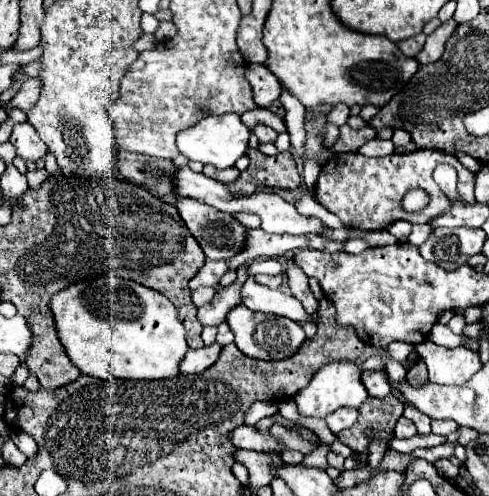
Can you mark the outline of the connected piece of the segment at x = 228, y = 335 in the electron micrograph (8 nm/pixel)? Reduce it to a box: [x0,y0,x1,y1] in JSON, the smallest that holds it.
[217,321,233,347]

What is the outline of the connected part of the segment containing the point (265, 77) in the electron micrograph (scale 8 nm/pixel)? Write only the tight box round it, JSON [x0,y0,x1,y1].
[245,63,281,107]

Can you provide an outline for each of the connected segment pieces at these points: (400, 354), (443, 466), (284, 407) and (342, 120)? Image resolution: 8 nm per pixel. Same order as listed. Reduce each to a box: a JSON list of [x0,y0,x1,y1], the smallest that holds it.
[[389,343,415,361],[435,459,459,479],[279,401,301,421],[329,103,349,127]]

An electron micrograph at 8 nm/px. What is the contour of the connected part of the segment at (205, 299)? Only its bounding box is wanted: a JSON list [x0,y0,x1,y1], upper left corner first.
[193,287,215,307]

